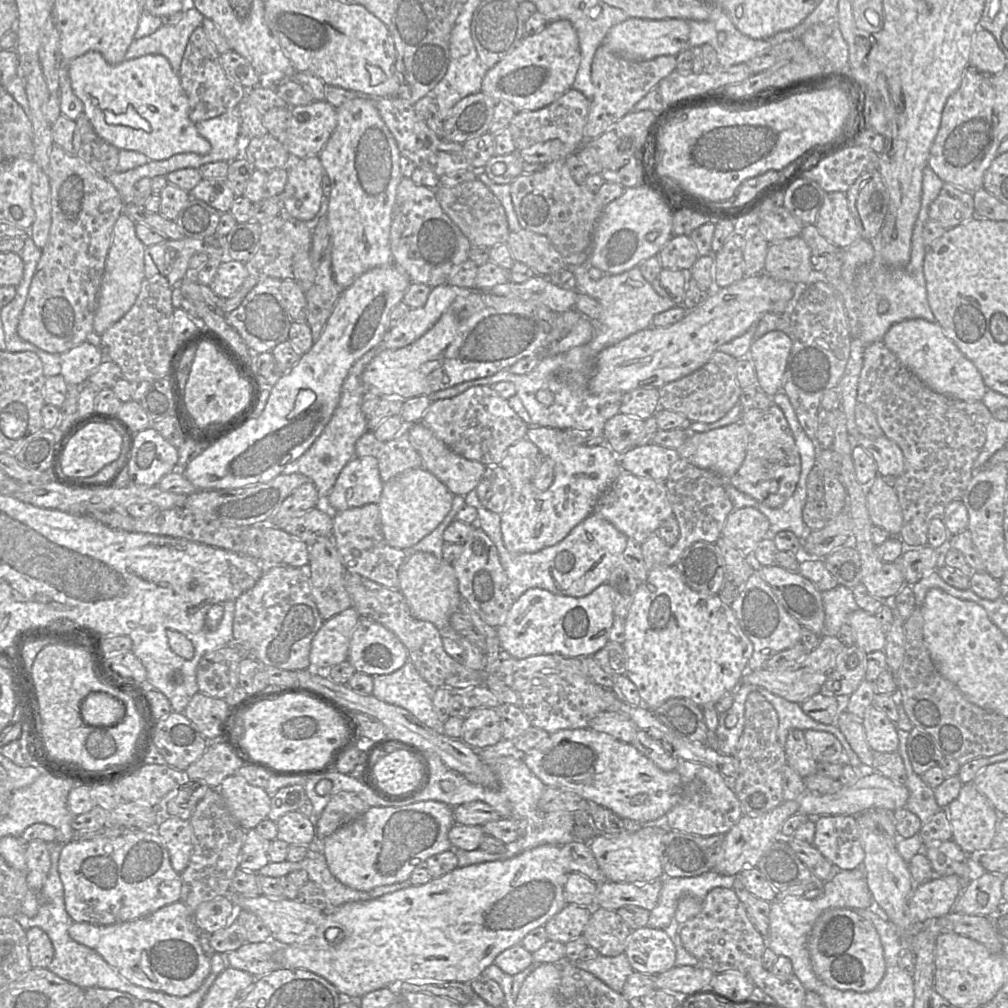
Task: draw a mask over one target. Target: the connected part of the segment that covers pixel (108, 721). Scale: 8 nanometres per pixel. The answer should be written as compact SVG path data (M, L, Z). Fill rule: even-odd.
M92 692L82 701L80 713L86 725L106 728L120 723L126 716L126 708L105 692Z

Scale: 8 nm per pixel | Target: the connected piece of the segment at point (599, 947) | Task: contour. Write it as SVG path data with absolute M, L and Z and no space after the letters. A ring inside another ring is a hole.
M593 907L582 937L601 956L614 957L624 953L631 933L616 911Z

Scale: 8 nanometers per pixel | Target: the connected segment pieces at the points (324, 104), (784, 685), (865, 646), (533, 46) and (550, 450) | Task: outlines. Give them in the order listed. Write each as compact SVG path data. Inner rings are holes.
M326 100L291 107L291 119L282 144L292 159L319 155L337 126L336 108Z
M822 636L818 647L798 660L787 662L774 670L747 670L742 676L740 684L756 685L790 702L800 704L816 694L822 693L827 674L834 667L836 657L844 648L845 645L836 636Z
M858 608L849 616L848 623L855 634L855 646L865 653L883 651L886 645L886 634L874 614Z
M548 22L540 33L526 35L511 53L488 69L480 91L495 102L508 103L516 112L538 110L572 88L580 60L578 36L571 22Z
M530 426L526 438L511 445L499 465L506 471L512 485L511 496L500 514L500 526L504 545L514 554L536 552L563 540L576 525L593 512L598 498L622 471L619 456L606 444L596 446L576 444L563 430L542 426ZM542 458L549 459L554 466L554 480L544 491L536 489L532 484Z

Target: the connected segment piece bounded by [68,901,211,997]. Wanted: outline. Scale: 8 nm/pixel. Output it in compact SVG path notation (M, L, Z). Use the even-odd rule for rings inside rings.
M181 902L166 905L135 920L112 925L73 922L70 937L95 950L130 983L172 996L185 997L195 992L210 973L210 957L202 950L193 914Z

